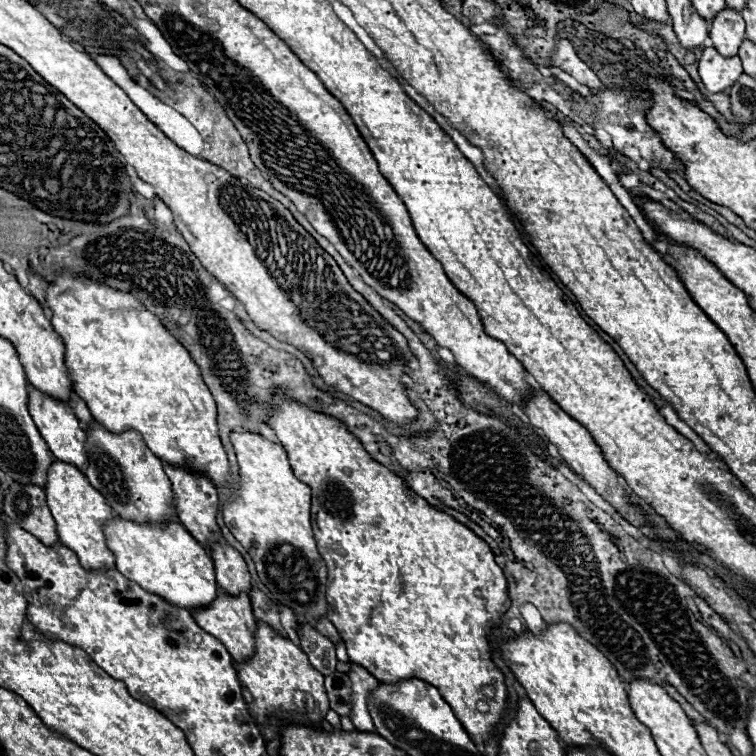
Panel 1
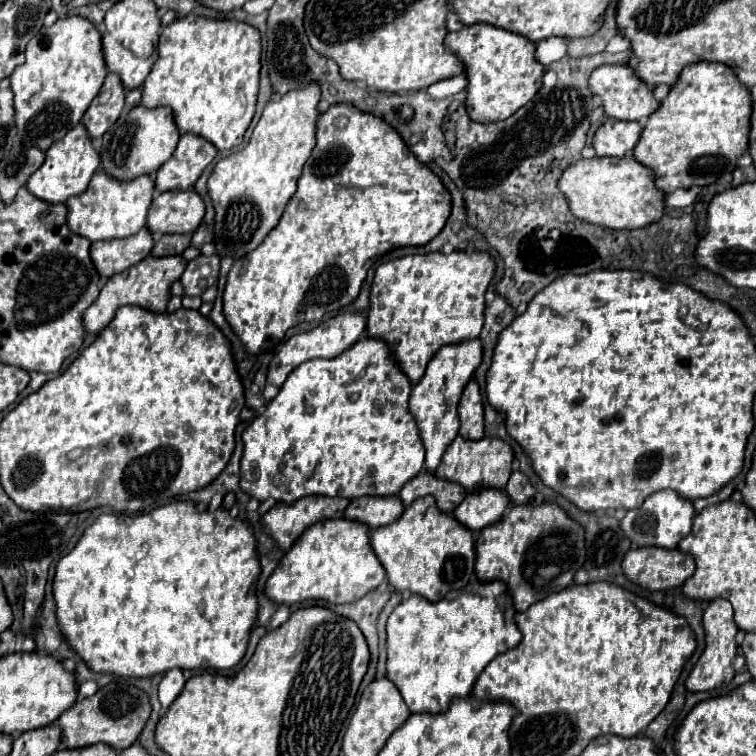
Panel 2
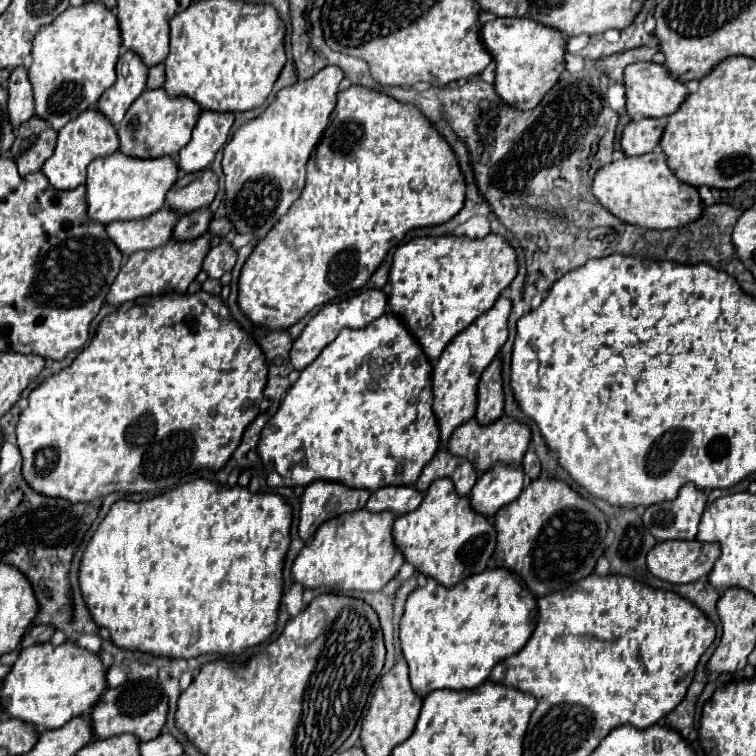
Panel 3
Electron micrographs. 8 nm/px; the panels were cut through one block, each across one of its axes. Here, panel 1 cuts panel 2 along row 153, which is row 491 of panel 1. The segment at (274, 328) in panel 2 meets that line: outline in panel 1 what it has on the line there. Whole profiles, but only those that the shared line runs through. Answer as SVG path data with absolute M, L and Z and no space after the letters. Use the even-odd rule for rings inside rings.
M274 400L274 414L272 414L268 426L276 432L278 440L286 448L288 458L290 458L290 466L292 466L296 478L300 478L302 482L306 482L312 488L314 538L316 538L318 550L320 550L320 554L322 554L322 558L328 566L328 592L326 592L328 594L328 620L338 628L338 632L340 632L340 636L342 636L342 640L348 648L350 662L364 666L374 678L378 678L380 682L386 682L386 684L396 684L400 680L406 680L406 678L414 676L418 680L424 680L424 682L436 686L440 690L442 698L452 706L456 718L462 722L468 736L474 742L488 742L494 734L496 724L506 716L506 708L508 708L508 688L506 688L506 682L504 682L504 674L492 662L492 646L490 646L488 634L492 630L500 628L500 624L502 624L500 618L510 608L508 584L506 584L502 568L494 560L494 554L492 554L490 546L482 538L478 538L470 528L456 522L446 512L440 512L440 510L432 508L426 500L416 496L404 484L404 480L400 476L390 472L380 462L372 460L368 456L368 452L362 448L362 444L336 418L314 412L308 406L302 406L298 402Z

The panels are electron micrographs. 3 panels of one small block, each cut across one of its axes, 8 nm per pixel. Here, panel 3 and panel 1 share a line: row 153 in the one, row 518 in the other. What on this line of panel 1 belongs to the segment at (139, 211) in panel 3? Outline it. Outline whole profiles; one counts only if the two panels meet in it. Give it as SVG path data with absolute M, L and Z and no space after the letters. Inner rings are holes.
M120 516L104 526L106 544L116 556L116 568L128 580L140 584L150 594L168 600L188 612L206 608L218 596L214 562L206 550L176 522L162 526L134 524Z

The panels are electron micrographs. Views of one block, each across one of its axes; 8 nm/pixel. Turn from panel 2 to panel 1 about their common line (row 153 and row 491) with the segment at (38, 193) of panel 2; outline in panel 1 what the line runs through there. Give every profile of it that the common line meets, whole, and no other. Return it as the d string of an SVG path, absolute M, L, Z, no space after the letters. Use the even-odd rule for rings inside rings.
M52 462L48 470L48 486L46 486L46 500L50 512L56 520L60 542L76 552L80 564L86 570L110 570L116 564L112 550L106 546L104 538L104 524L114 520L112 508L106 504L104 496L90 486L86 476L72 464L66 462Z

